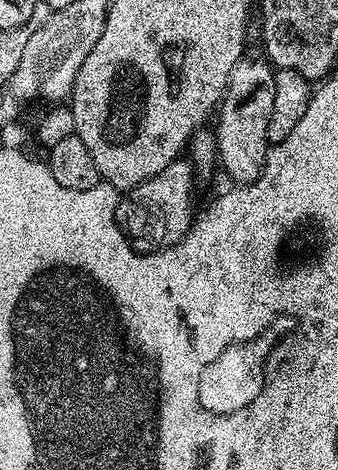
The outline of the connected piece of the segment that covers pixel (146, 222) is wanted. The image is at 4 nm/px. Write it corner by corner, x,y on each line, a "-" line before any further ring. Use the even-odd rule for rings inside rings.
190,159
174,160
161,174
126,189
120,199
117,213
119,222
133,242
137,252
158,252
170,245
178,244
193,227
195,213
195,179
197,173

